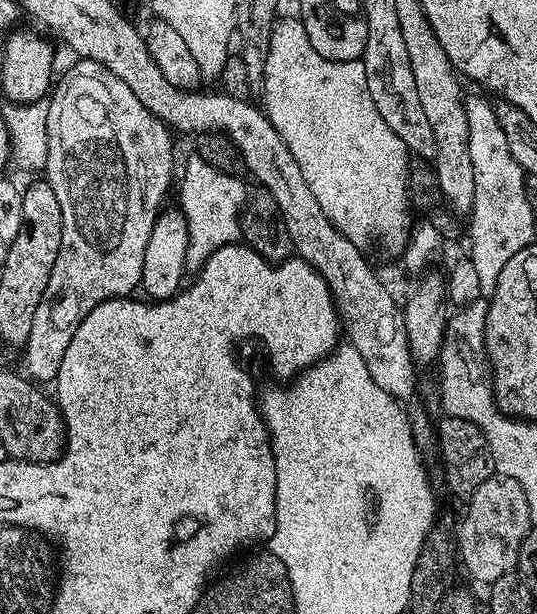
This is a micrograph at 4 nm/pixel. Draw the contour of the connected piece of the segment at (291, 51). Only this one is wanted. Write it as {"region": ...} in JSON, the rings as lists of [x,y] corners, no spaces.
{"region":[[[301,19],[294,21],[275,20],[270,31],[270,46],[266,62],[262,68],[261,108],[272,126],[280,133],[280,138],[292,151],[292,159],[304,175],[304,183],[316,195],[320,211],[328,215],[330,222],[341,231],[348,240],[357,242],[358,237],[375,233],[378,241],[394,255],[401,254],[410,238],[412,224],[412,206],[408,178],[412,172],[411,154],[405,143],[398,138],[396,131],[380,119],[372,95],[368,95],[368,79],[364,63],[356,61],[333,61],[324,59],[308,39]]]}

